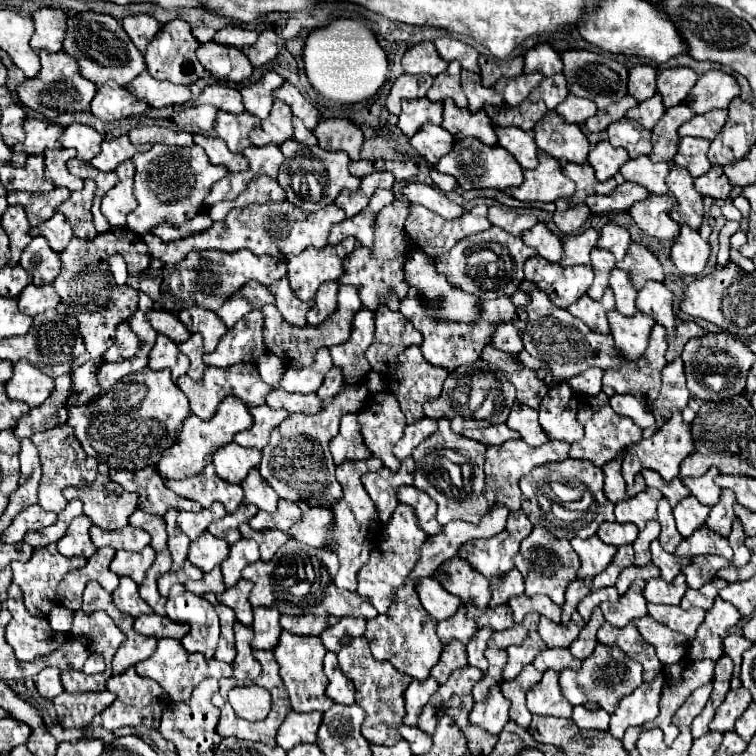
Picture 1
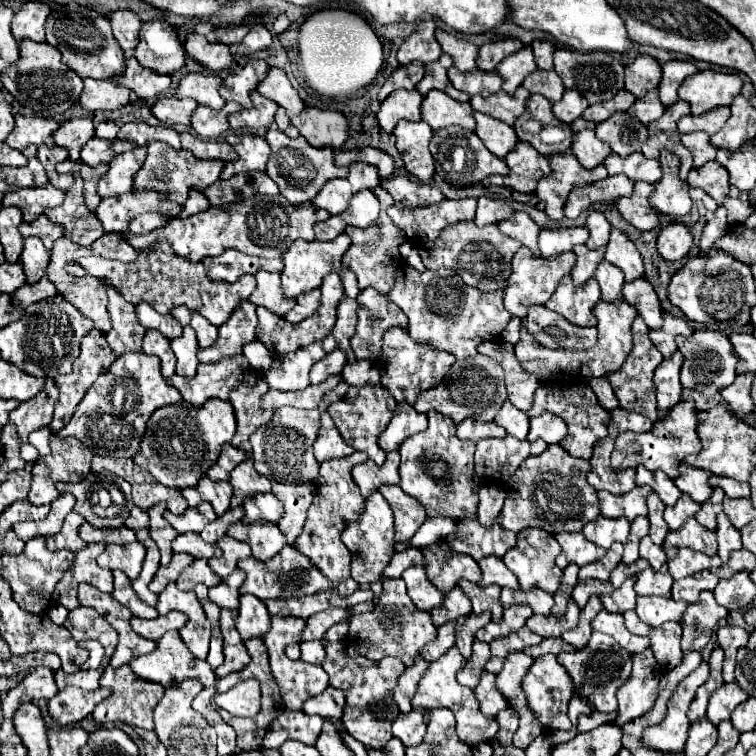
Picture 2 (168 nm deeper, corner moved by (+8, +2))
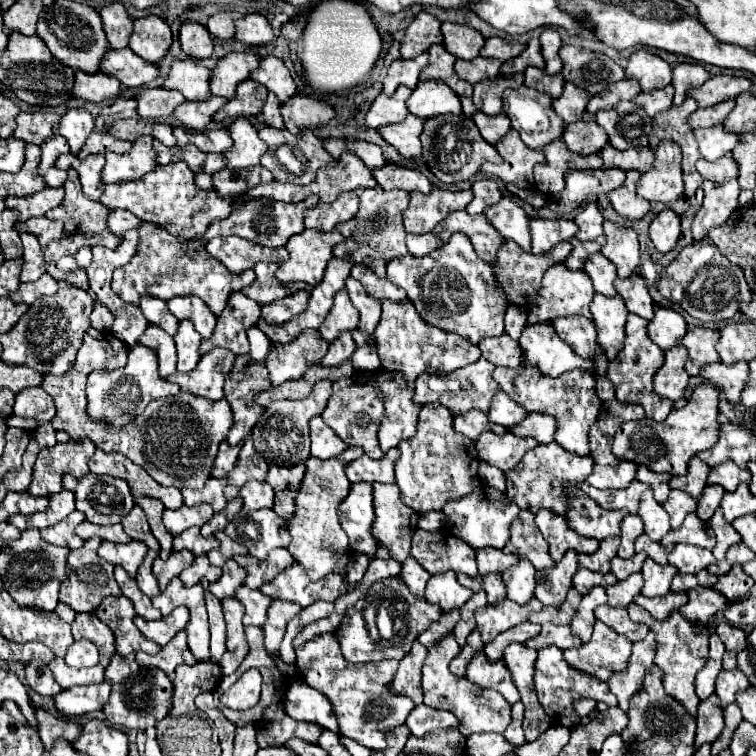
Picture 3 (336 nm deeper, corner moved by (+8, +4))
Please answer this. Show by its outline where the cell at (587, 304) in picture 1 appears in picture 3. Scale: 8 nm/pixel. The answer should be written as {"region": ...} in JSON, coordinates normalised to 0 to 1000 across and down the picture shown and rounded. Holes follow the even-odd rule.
{"region":[[[745,347],[734,349],[718,365],[713,389],[708,392],[708,399],[705,399],[702,410],[700,410],[697,429],[713,429],[713,426],[726,426],[729,429],[734,421],[742,421],[742,418],[774,418],[774,421],[782,421],[779,402],[782,402],[784,392],[787,392],[787,384],[784,384],[782,368],[771,357],[758,360],[758,357],[750,357],[750,352]]]}

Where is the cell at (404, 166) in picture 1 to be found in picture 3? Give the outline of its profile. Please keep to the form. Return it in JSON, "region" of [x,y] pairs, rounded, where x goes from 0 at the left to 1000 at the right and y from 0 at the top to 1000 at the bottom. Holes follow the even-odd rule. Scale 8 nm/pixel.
{"region":[[[467,185],[467,201],[488,220],[488,225],[504,222],[509,217],[504,196],[496,193],[496,190],[488,190],[483,185]]]}

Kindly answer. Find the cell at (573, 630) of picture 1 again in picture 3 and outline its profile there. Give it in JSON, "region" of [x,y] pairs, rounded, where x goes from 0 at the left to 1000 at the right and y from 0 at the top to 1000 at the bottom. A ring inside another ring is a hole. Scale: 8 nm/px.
{"region":[[[755,778],[755,780],[750,783],[750,791],[747,791],[745,802],[739,802],[739,804],[718,802],[716,810],[702,812],[702,823],[708,823],[708,825],[724,825],[724,823],[729,823],[729,825],[753,825],[755,817],[761,815],[763,804],[766,804],[769,791],[771,791],[771,788],[769,788],[761,778]]]}

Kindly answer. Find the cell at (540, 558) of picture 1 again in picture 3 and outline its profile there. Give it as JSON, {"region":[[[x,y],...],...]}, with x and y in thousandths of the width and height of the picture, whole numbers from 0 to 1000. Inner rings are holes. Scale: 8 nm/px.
{"region":[[[689,675],[681,690],[676,690],[676,712],[665,725],[665,730],[671,733],[679,730],[689,738],[697,738],[710,754],[724,754],[734,746],[731,738],[726,735],[724,714],[713,704],[705,680],[700,675]]]}

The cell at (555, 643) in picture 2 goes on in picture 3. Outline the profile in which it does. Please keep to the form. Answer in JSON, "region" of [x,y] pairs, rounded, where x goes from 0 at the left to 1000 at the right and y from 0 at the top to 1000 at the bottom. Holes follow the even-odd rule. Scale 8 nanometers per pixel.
{"region":[[[721,825],[713,841],[694,849],[694,854],[708,860],[716,860],[726,852],[734,852],[742,860],[750,860],[750,857],[763,857],[769,849],[766,849],[766,841],[761,841],[753,828],[729,828],[729,825]]]}

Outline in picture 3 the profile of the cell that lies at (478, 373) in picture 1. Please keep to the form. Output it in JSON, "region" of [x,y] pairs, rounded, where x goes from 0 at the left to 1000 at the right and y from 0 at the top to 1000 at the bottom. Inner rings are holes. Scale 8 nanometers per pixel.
{"region":[[[634,474],[631,479],[615,484],[615,487],[607,487],[607,489],[599,489],[597,495],[557,495],[554,497],[554,505],[549,505],[549,524],[546,529],[552,534],[565,534],[565,532],[581,532],[586,537],[591,537],[599,548],[604,545],[620,545],[626,540],[636,542],[636,545],[644,545],[647,537],[649,537],[649,526],[652,521],[660,516],[660,508],[649,500],[649,492],[655,489],[655,484],[649,479],[644,479],[642,474]],[[620,497],[639,497],[639,511],[628,511]]]}

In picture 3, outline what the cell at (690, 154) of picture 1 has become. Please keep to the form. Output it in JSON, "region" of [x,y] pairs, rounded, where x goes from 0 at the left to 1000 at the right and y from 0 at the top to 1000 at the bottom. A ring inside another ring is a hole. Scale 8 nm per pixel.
{"region":[[[956,164],[940,167],[940,169],[925,169],[919,172],[919,183],[925,188],[927,206],[935,209],[938,214],[967,204],[967,198],[978,190],[975,177],[967,177],[964,172],[956,172]]]}

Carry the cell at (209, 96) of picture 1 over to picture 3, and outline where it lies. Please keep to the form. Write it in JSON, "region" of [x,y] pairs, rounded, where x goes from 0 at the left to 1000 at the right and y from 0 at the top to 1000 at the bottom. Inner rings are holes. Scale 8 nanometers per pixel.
{"region":[[[253,77],[231,79],[224,93],[224,101],[216,108],[216,116],[237,119],[245,127],[245,132],[269,132],[279,124],[276,101],[279,93],[258,85],[258,79]]]}

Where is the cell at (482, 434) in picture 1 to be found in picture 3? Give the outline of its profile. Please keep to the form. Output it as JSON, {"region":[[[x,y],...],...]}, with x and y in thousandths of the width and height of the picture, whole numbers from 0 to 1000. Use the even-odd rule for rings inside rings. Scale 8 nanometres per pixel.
{"region":[[[620,542],[618,548],[602,548],[602,569],[607,569],[610,574],[615,574],[623,582],[634,579],[634,574],[642,571],[642,569],[655,571],[655,574],[668,574],[671,571],[668,563],[652,561],[644,553],[644,548],[634,545],[634,542]]]}

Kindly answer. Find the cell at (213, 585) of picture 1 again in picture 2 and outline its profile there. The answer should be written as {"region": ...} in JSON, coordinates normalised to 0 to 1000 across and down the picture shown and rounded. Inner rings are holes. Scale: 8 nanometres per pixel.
{"region":[[[263,738],[239,757],[239,762],[234,767],[234,778],[237,780],[255,780],[258,772],[271,772],[274,778],[279,778],[279,775],[284,775],[290,770],[292,770],[292,765],[276,751],[274,741]]]}

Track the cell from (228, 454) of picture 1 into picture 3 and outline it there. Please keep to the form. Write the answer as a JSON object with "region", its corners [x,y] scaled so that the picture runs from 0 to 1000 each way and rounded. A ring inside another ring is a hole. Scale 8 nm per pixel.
{"region":[[[298,582],[290,587],[290,601],[282,611],[282,622],[279,622],[279,630],[284,632],[300,632],[300,627],[308,622],[311,611],[313,611],[313,603],[316,603],[316,595],[319,595],[319,587],[313,590],[303,590]]]}

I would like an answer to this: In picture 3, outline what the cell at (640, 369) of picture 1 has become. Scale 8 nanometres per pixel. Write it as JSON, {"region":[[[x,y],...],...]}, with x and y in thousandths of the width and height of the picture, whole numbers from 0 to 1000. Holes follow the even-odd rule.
{"region":[[[832,415],[829,431],[827,431],[827,458],[806,479],[803,500],[811,505],[819,532],[835,532],[835,534],[851,537],[856,553],[866,558],[877,558],[877,553],[882,553],[882,548],[890,542],[890,532],[885,526],[866,521],[866,513],[864,513],[864,497],[877,484],[877,474],[880,474],[880,466],[872,463],[872,458],[866,458],[856,444],[856,423],[851,423],[848,418]]]}

